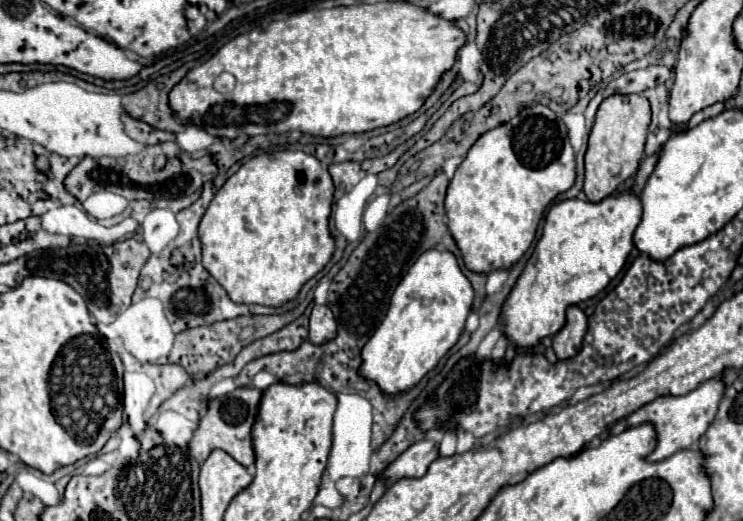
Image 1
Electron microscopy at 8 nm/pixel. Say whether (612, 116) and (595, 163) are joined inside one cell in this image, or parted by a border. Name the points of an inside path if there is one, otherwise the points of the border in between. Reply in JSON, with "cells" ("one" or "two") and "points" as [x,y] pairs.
{"cells":"one","points":[[593,154]]}

